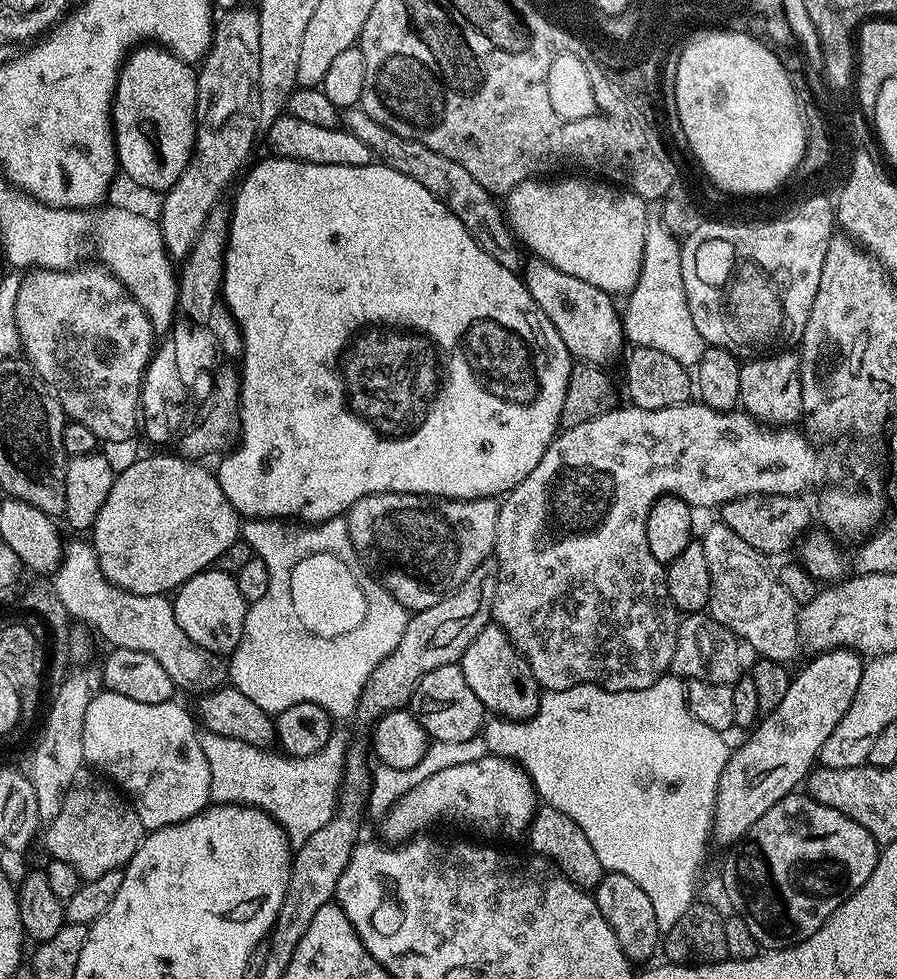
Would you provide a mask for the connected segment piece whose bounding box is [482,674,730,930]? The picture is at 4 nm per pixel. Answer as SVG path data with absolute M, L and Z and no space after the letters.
M665 674L652 686L646 686L642 690L630 690L629 692L608 692L596 684L576 684L573 688L558 690L557 692L545 691L540 698L540 705L529 720L506 720L492 718L485 723L482 735L489 753L493 756L503 756L517 764L532 779L536 788L536 795L547 807L566 814L586 834L586 842L598 854L598 862L604 867L605 873L617 872L626 874L630 882L635 882L641 890L646 890L646 898L650 898L650 906L654 906L654 918L657 926L667 930L674 926L686 909L697 899L696 875L700 872L700 859L704 856L704 847L712 836L712 807L716 801L718 790L718 778L726 766L730 755L730 747L724 741L721 733L710 730L710 726L702 726L684 701L685 681L675 674Z

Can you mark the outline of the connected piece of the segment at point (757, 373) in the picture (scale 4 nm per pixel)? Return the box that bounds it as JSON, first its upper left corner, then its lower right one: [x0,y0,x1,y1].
[738,350,801,426]

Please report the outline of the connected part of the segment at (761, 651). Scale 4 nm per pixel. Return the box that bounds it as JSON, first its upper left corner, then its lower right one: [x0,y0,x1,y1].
[700,520,800,663]

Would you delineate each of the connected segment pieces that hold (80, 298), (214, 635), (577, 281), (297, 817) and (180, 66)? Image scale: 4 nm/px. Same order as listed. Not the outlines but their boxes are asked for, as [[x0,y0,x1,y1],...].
[[12,262,154,442],[172,566,249,658],[522,259,626,366],[200,732,349,845],[112,46,198,194]]

